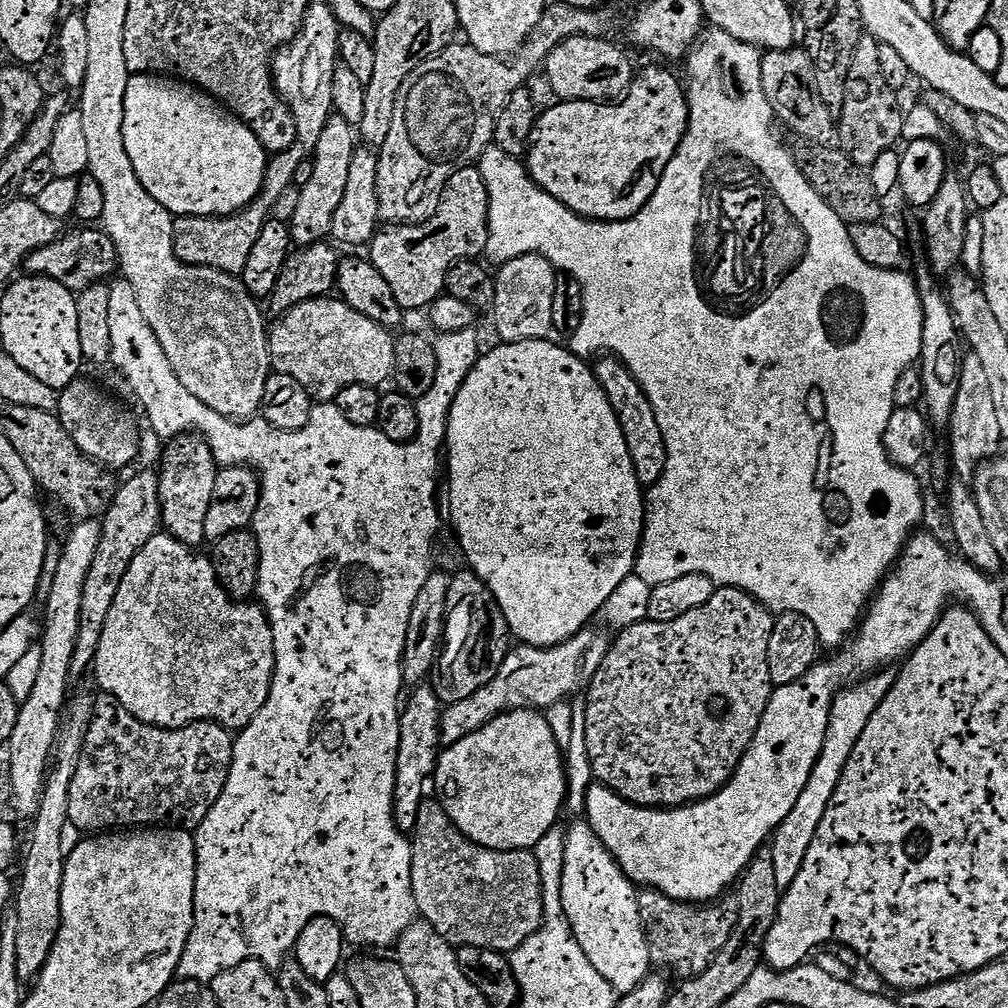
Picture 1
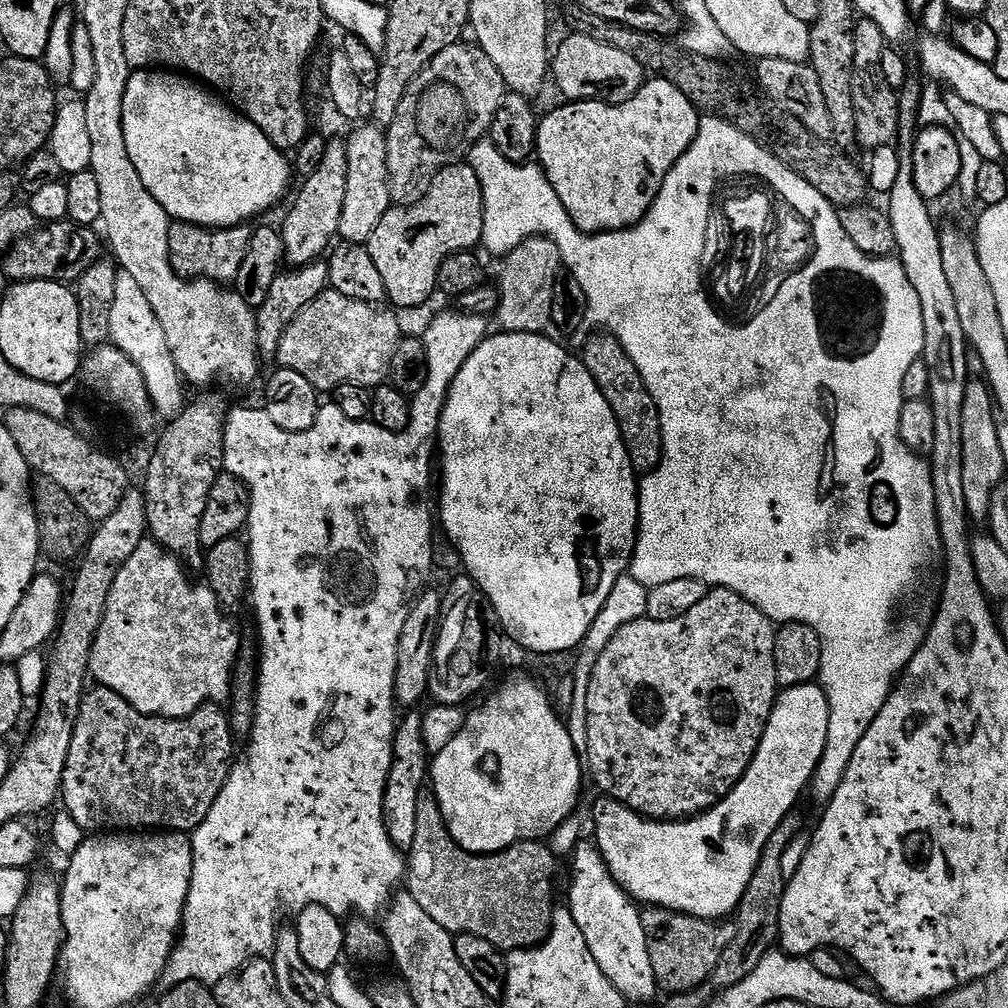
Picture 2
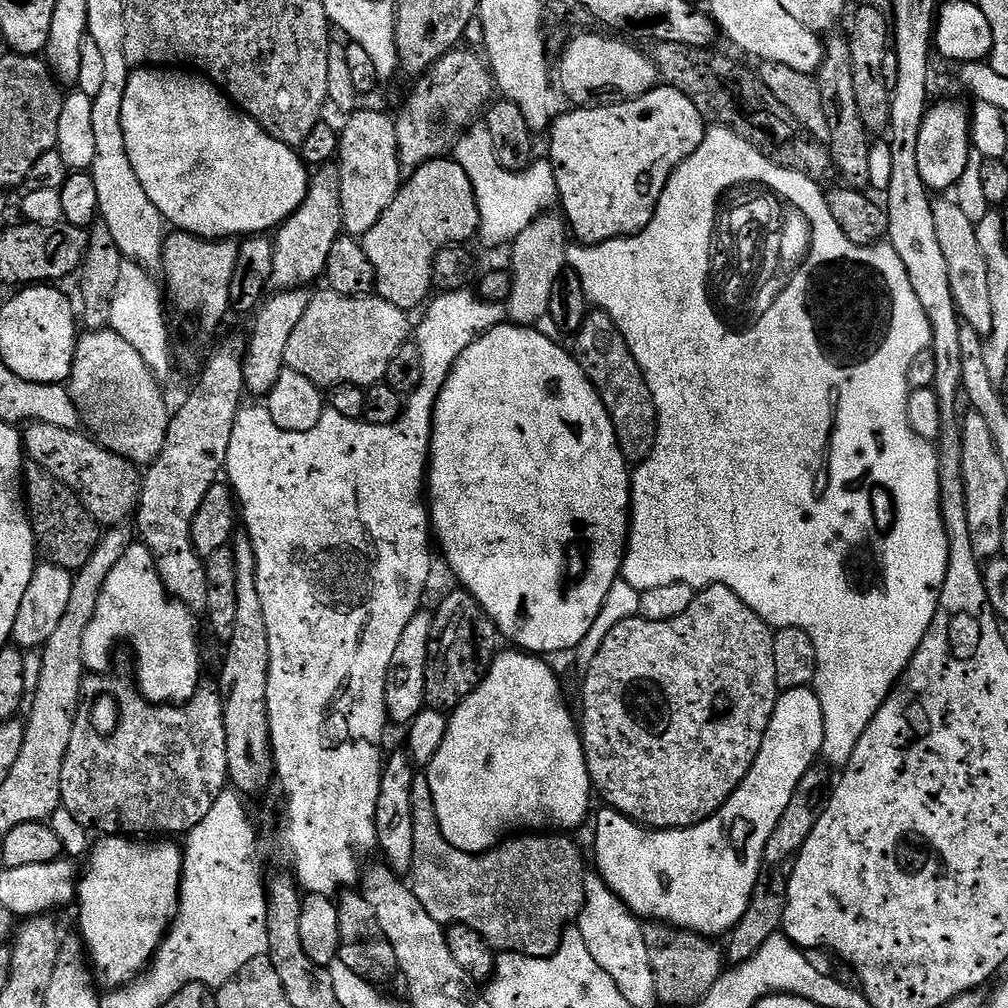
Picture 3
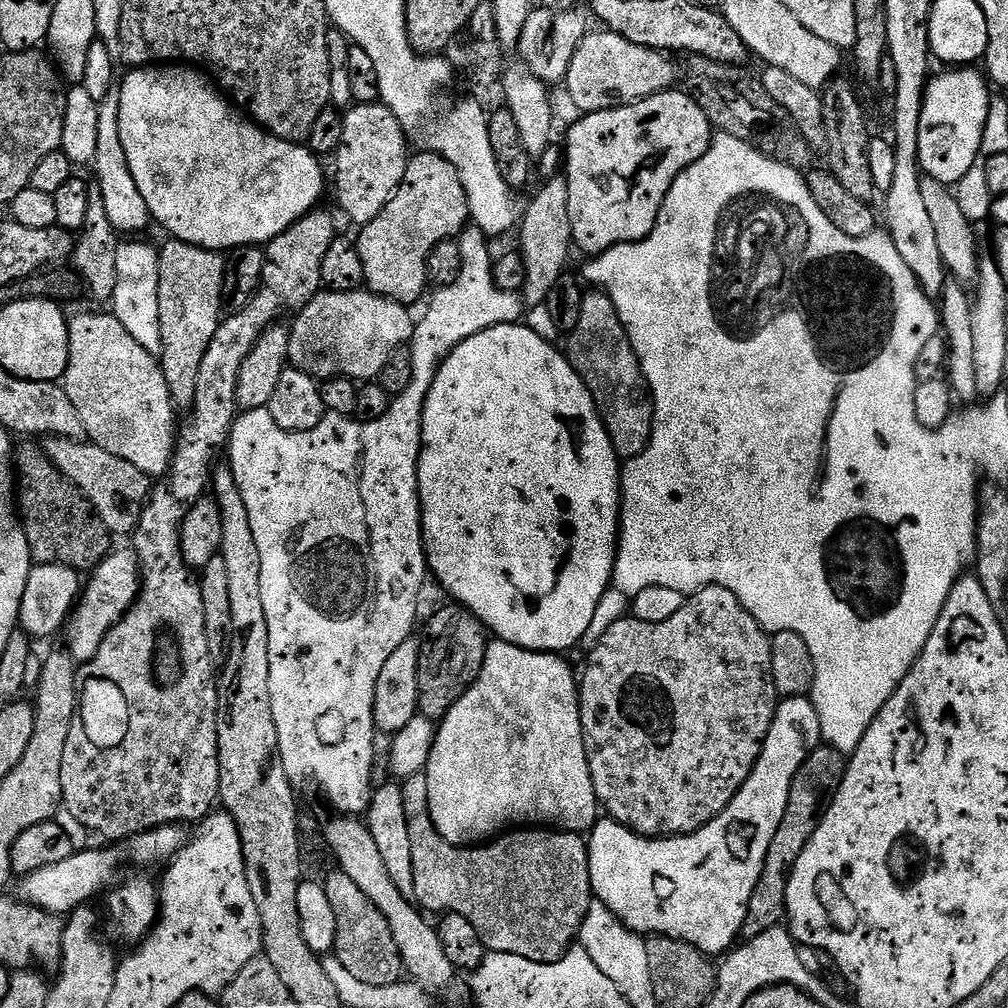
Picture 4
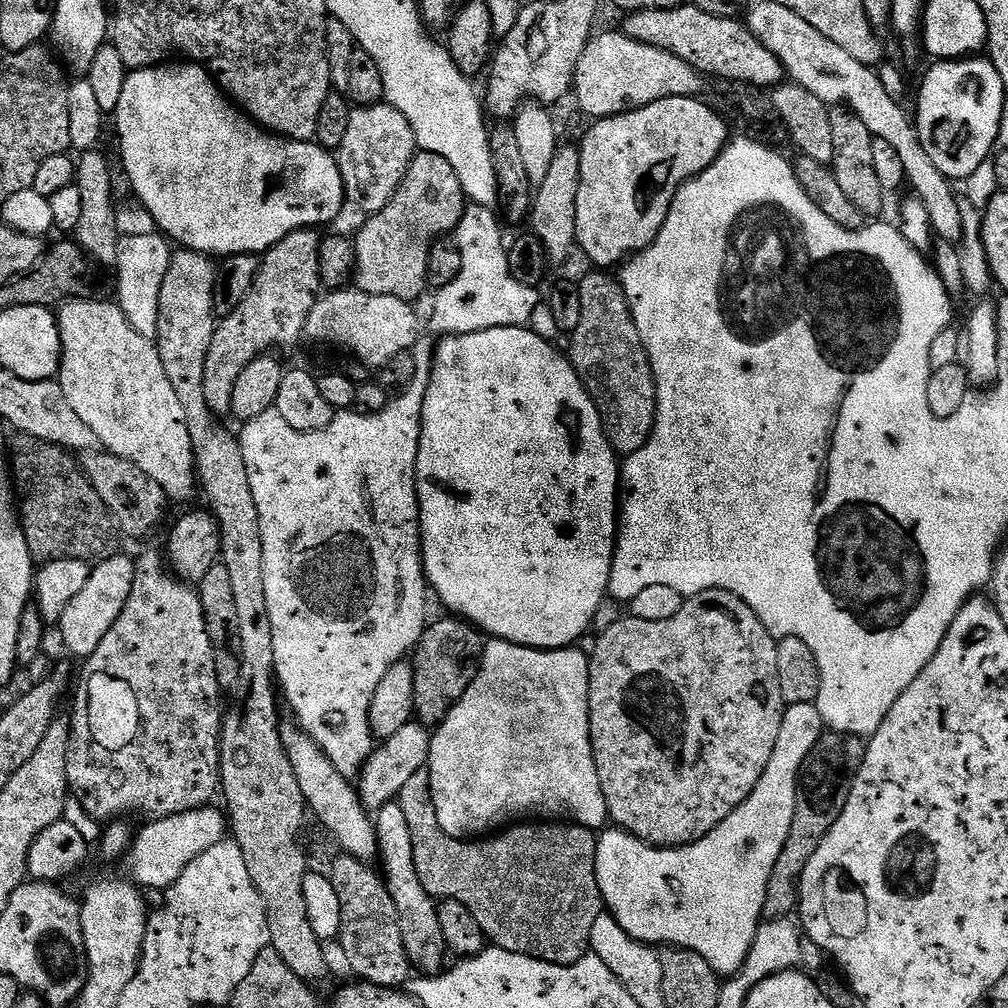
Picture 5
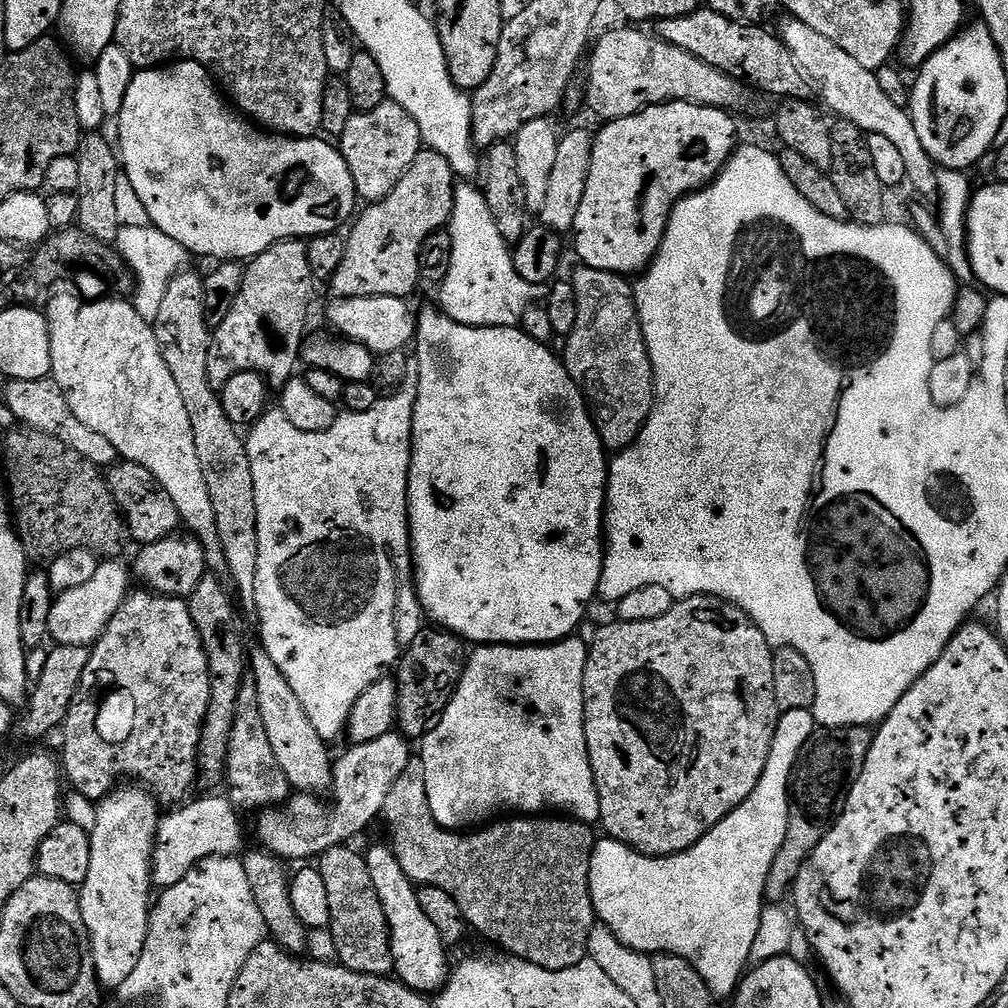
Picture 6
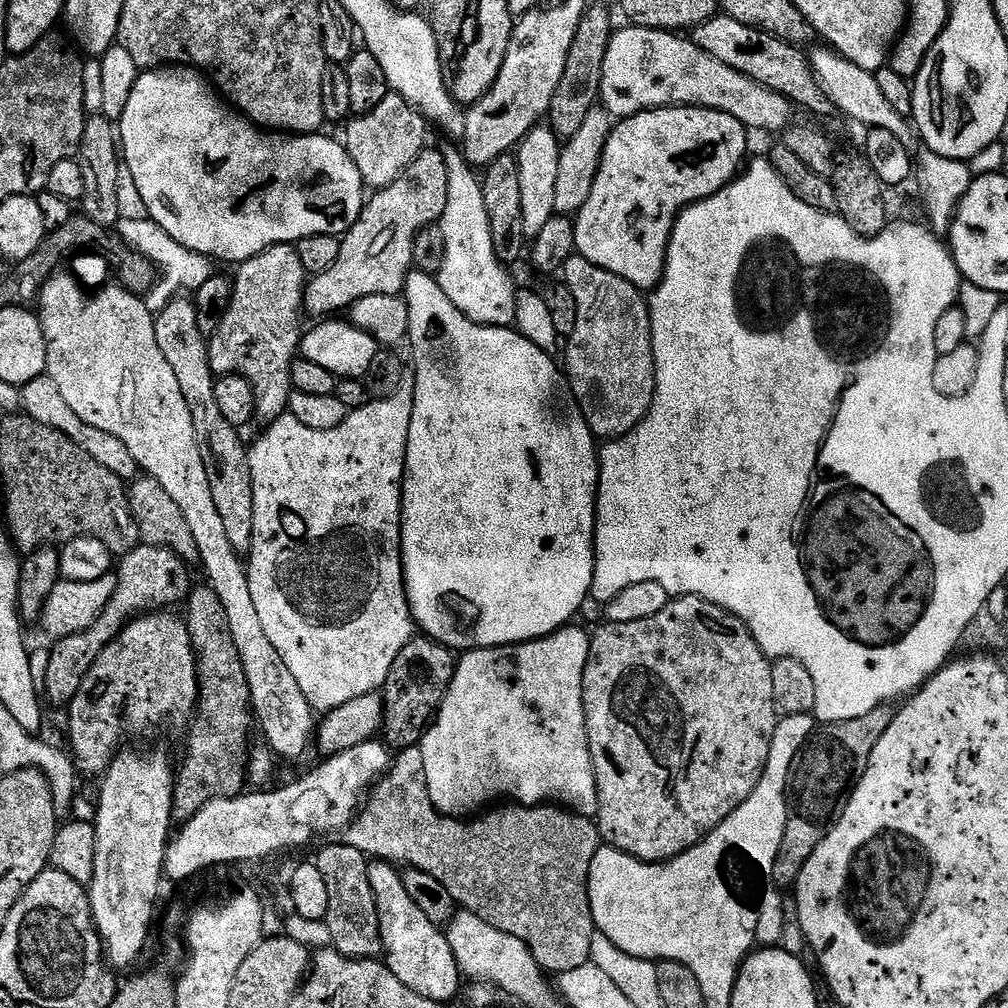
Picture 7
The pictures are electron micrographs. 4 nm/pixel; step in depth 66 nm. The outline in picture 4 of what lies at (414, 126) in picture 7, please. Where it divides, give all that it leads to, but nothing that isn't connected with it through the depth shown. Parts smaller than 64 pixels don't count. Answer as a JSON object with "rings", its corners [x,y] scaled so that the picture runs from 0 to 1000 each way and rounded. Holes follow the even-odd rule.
{"rings":[[[380,101],[353,103],[340,112],[340,118],[339,139],[331,154],[333,198],[353,224],[360,224],[379,212],[395,188],[407,158],[406,136]]]}

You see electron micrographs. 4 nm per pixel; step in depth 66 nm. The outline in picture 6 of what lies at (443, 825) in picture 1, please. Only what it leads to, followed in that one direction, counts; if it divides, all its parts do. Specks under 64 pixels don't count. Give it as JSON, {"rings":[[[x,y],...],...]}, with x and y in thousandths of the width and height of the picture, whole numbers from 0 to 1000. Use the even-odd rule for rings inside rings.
{"rings":[[[410,752],[403,764],[399,764],[399,770],[387,780],[379,813],[385,816],[385,825],[389,828],[387,839],[409,876],[442,883],[442,887],[454,895],[469,926],[477,925],[482,932],[501,940],[504,943],[501,945],[525,952],[530,958],[538,958],[542,962],[562,962],[579,953],[583,928],[593,917],[585,887],[585,851],[593,829],[587,826],[584,818],[548,808],[516,808],[461,825],[440,821],[431,808],[427,808],[421,761],[416,752]]]}

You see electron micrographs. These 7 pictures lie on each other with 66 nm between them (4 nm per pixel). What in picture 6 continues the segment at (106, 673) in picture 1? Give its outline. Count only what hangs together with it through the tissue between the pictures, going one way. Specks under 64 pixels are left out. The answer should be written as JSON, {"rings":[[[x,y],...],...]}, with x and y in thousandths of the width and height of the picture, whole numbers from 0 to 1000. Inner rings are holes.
{"rings":[[[107,554],[99,559],[97,565],[93,565],[93,573],[89,577],[81,577],[81,581],[73,581],[59,588],[52,596],[48,629],[57,640],[90,641],[99,634],[105,625],[109,613],[117,609],[124,591],[129,586],[129,563],[123,561],[119,554]]]}

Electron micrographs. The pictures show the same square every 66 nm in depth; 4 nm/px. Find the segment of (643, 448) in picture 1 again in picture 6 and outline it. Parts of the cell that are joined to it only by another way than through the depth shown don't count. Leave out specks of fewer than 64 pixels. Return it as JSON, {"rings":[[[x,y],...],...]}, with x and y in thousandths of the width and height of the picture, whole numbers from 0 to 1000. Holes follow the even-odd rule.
{"rings":[[[578,264],[572,267],[572,270],[565,274],[565,281],[571,293],[573,319],[569,319],[569,327],[559,338],[560,365],[575,385],[600,445],[623,444],[643,420],[643,412],[647,409],[647,399],[651,392],[651,376],[647,373],[647,360],[633,315],[629,286],[626,281],[619,279],[622,277],[614,270],[589,268]]]}

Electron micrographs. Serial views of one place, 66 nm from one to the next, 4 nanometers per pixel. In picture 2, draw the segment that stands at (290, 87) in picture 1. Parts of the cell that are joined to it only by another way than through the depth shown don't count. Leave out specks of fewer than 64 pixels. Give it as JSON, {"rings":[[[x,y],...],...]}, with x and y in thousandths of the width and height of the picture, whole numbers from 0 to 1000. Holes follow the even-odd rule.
{"rings":[[[168,221],[167,251],[171,266],[185,278],[212,278],[219,284],[229,283],[236,276],[236,268],[244,257],[244,248],[248,248],[250,226],[246,222],[235,222],[233,226],[201,226],[195,222]]]}

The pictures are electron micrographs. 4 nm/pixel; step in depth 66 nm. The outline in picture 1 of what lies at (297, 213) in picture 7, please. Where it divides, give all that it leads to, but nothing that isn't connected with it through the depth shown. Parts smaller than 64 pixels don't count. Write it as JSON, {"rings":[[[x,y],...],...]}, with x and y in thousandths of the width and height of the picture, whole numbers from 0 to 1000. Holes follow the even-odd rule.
{"rings":[[[131,73],[129,75],[124,97],[123,135],[125,152],[128,153],[129,159],[133,163],[137,180],[141,181],[141,185],[145,185],[149,196],[156,198],[166,210],[171,211],[172,215],[230,214],[233,210],[239,210],[249,198],[253,198],[254,193],[262,185],[262,174],[266,168],[268,153],[262,148],[260,141],[256,141],[252,129],[248,129],[248,125],[241,123],[231,111],[227,111],[211,95],[207,95],[193,83],[188,83],[178,77],[168,77],[158,73]]]}

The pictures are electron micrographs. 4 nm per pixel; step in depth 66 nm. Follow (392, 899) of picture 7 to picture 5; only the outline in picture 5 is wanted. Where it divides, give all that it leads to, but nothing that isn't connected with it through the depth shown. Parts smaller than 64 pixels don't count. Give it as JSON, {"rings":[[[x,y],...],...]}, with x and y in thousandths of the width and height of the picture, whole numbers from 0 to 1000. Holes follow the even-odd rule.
{"rings":[[[396,797],[380,798],[378,802],[372,803],[371,816],[375,833],[375,857],[381,860],[379,874],[394,901],[405,954],[410,961],[418,965],[436,965],[438,960],[437,955],[439,954],[440,948],[442,949],[442,941],[438,923],[435,919],[434,894],[425,888],[425,884],[415,871],[415,863],[411,859],[407,823],[403,819],[403,808],[399,808]]]}

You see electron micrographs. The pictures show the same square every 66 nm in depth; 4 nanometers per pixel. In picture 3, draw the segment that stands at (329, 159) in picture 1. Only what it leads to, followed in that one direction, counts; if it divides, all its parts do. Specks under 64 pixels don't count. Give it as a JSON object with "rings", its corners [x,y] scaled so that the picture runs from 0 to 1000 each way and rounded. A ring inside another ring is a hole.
{"rings":[[[332,162],[314,166],[306,180],[306,191],[296,204],[296,208],[287,218],[273,227],[270,243],[272,244],[272,268],[269,285],[274,288],[284,286],[306,286],[314,277],[320,275],[323,268],[323,256],[331,240],[341,230],[339,220],[339,181],[337,168]]]}

